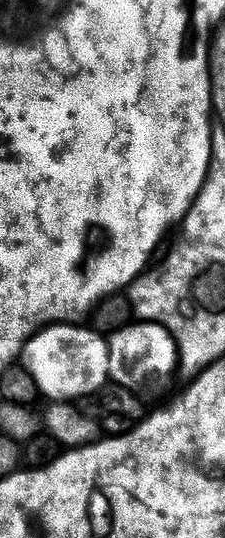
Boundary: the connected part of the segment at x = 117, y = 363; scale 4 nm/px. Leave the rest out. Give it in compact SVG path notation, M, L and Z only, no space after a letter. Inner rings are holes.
M138 321L128 324L108 335L109 376L114 386L134 392L157 394L178 373L177 341L153 322Z

